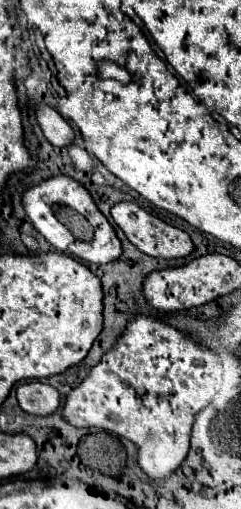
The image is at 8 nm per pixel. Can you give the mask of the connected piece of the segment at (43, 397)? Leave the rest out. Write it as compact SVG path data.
M21 384L19 386L19 404L27 414L47 416L47 414L53 414L59 408L61 396L53 386Z

